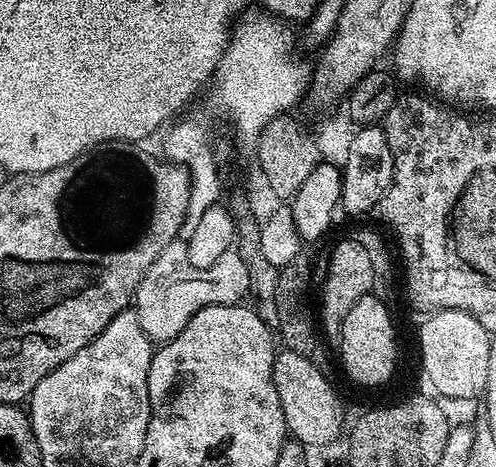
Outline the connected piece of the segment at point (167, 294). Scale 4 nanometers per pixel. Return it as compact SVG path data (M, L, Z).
M177 238L158 254L158 258L154 258L154 266L146 270L142 282L136 287L134 311L149 340L162 345L174 339L198 310L215 304L234 304L243 301L243 296L247 297L249 293L250 270L241 253L227 252L214 262L214 266L199 268L190 262L187 243Z

